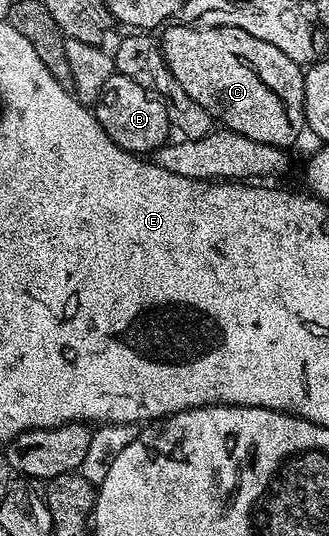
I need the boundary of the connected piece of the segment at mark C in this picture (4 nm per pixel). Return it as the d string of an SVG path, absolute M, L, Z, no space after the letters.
M171 22L162 32L163 57L173 78L181 82L185 94L197 106L211 115L212 121L220 120L226 131L278 148L290 149L299 135L304 135L304 69L293 58L281 54L277 46L269 46L269 42L261 42L261 38L233 26L194 28L192 24Z

